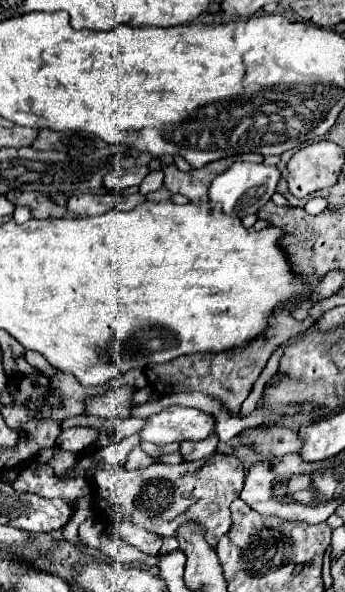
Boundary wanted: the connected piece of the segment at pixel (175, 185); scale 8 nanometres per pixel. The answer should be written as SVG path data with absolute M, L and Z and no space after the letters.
M249 153L249 155L237 155L237 157L227 157L227 159L219 159L213 161L211 165L205 165L201 169L191 169L187 173L179 171L175 165L163 165L163 173L165 173L165 187L171 193L181 193L185 195L191 203L207 203L207 189L211 185L211 181L225 173L233 163L237 161L253 161L253 163L261 163L263 157L257 153Z

